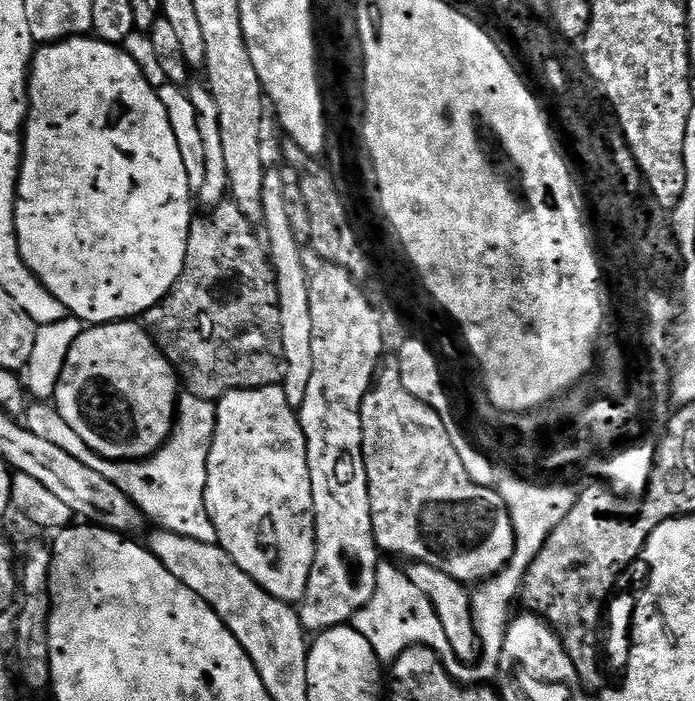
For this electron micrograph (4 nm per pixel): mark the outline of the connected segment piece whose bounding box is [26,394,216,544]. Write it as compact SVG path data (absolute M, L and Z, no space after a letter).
M184 394L179 397L176 423L172 425L168 441L153 456L146 460L107 460L90 450L86 442L82 442L82 438L66 426L62 414L51 403L29 403L26 408L26 427L30 431L38 434L38 438L46 438L46 442L66 450L70 458L78 458L78 462L90 466L90 470L98 470L106 482L114 482L114 486L126 493L153 525L211 544L216 543L216 531L214 522L210 522L204 509L204 495L215 425L215 403Z

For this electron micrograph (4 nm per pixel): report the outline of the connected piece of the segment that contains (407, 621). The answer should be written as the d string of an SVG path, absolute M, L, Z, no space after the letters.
M392 562L381 563L376 570L376 589L370 598L370 602L358 614L353 616L350 624L370 642L374 654L382 662L391 662L406 649L413 648L415 644L421 644L423 648L434 650L437 658L443 662L444 668L454 679L461 684L471 685L476 676L476 668L463 664L454 654L446 638L446 630L442 630L442 622L438 622L438 614L434 614L434 606L414 582L410 582L407 571L403 567L395 568Z

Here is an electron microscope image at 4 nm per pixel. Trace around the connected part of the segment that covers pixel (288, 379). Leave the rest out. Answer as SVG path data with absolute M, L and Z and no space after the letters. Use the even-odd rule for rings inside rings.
M269 167L262 178L262 202L260 211L264 220L266 247L270 253L276 274L276 289L280 299L280 333L284 347L284 378L282 387L286 398L294 406L299 406L306 396L306 385L310 383L310 370L314 370L314 353L310 347L310 294L309 269L304 269L302 245L296 236L286 212L286 194L279 167ZM268 235L268 236L267 236Z

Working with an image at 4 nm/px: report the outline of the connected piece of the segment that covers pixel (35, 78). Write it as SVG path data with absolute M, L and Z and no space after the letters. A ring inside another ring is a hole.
M91 35L69 36L66 40L57 40L54 44L37 47L33 51L32 66L28 70L28 116L24 119L24 130L22 133L24 153L20 155L20 173L16 182L16 205L14 206L14 226L16 227L20 256L24 259L30 271L42 282L42 286L46 290L50 290L50 294L54 294L54 298L58 298L58 302L62 302L62 306L66 306L66 310L71 315L77 316L79 320L88 326L94 324L114 324L118 320L132 320L133 318L143 317L145 312L149 312L171 290L174 282L178 282L178 278L182 274L182 266L186 262L188 235L192 229L194 219L194 211L192 212L194 190L190 186L190 178L186 178L186 166L182 163L182 153L178 151L178 142L174 139L174 129L170 127L170 118L166 118L166 106L162 106L162 98L154 84L152 88L151 82L144 77L144 72L140 69L139 62L130 53L123 52L124 50L121 45L108 44L106 41L93 38Z

